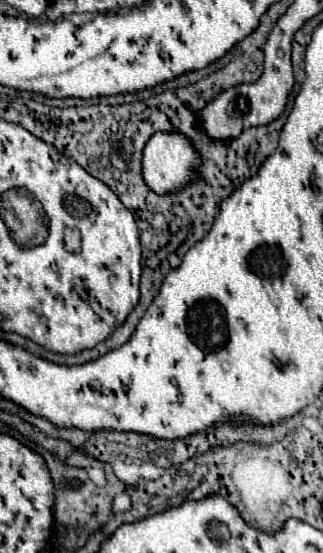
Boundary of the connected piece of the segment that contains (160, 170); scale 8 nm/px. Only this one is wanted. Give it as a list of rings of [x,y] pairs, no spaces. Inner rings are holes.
[[[173,132],[173,134],[153,134],[153,138],[149,138],[149,142],[143,150],[143,179],[147,186],[157,194],[167,194],[169,190],[177,190],[177,188],[185,186],[185,182],[198,178],[195,174],[195,166],[199,166],[200,161],[199,154],[191,148],[191,144],[185,136],[181,136],[177,132]],[[189,162],[195,162],[195,166],[191,166]]]

